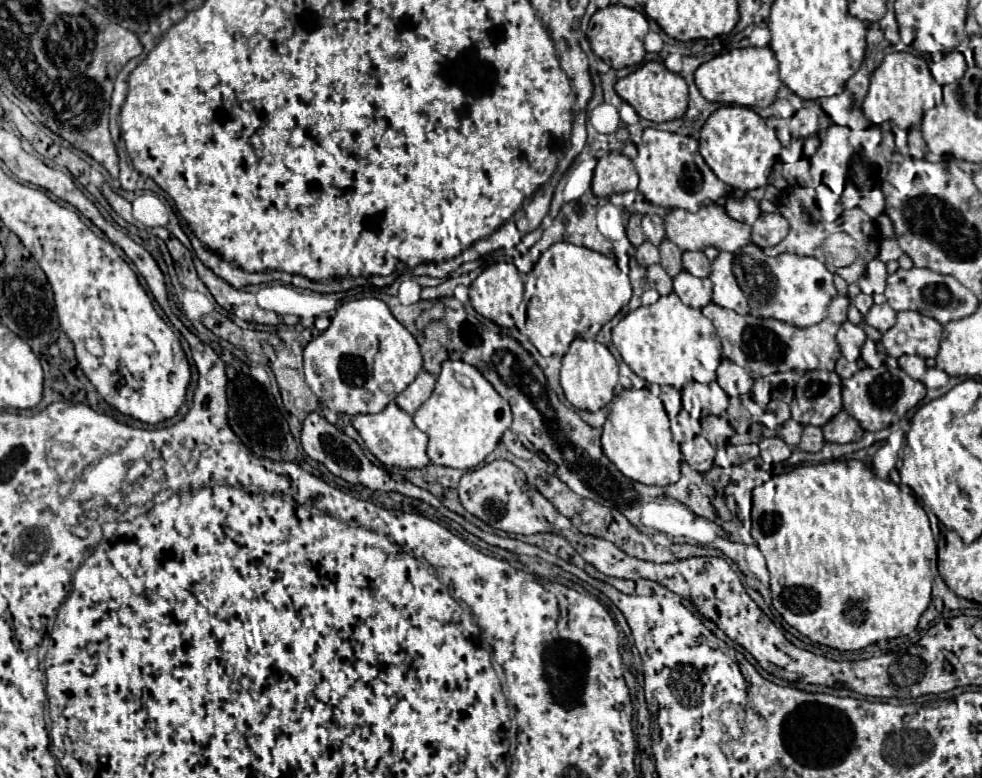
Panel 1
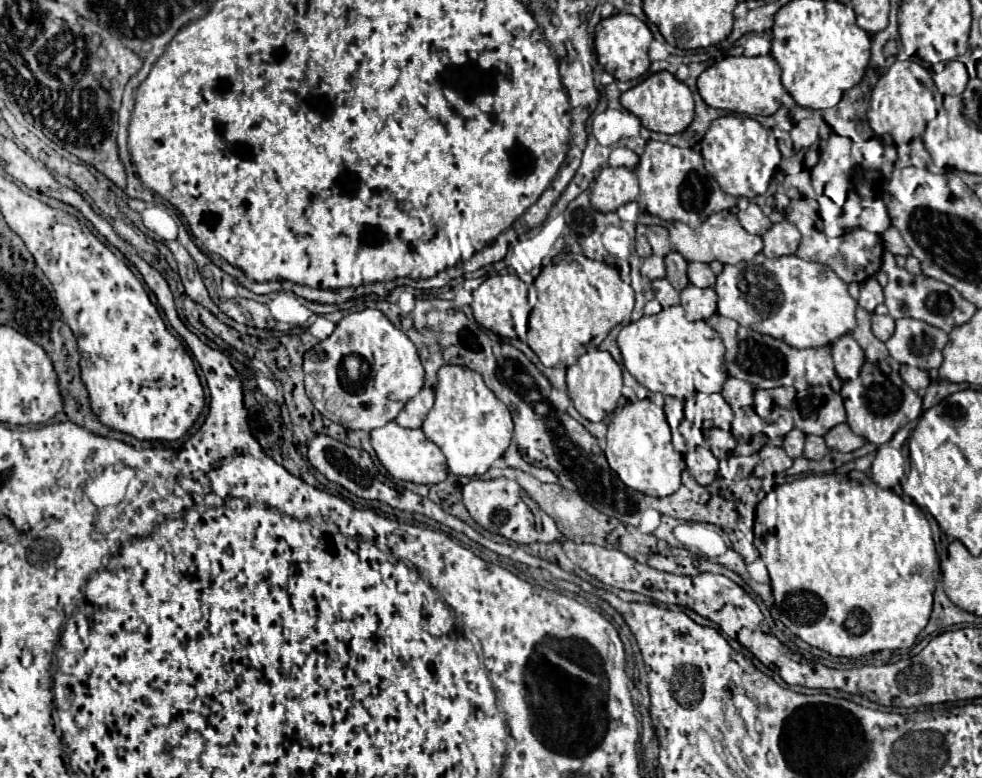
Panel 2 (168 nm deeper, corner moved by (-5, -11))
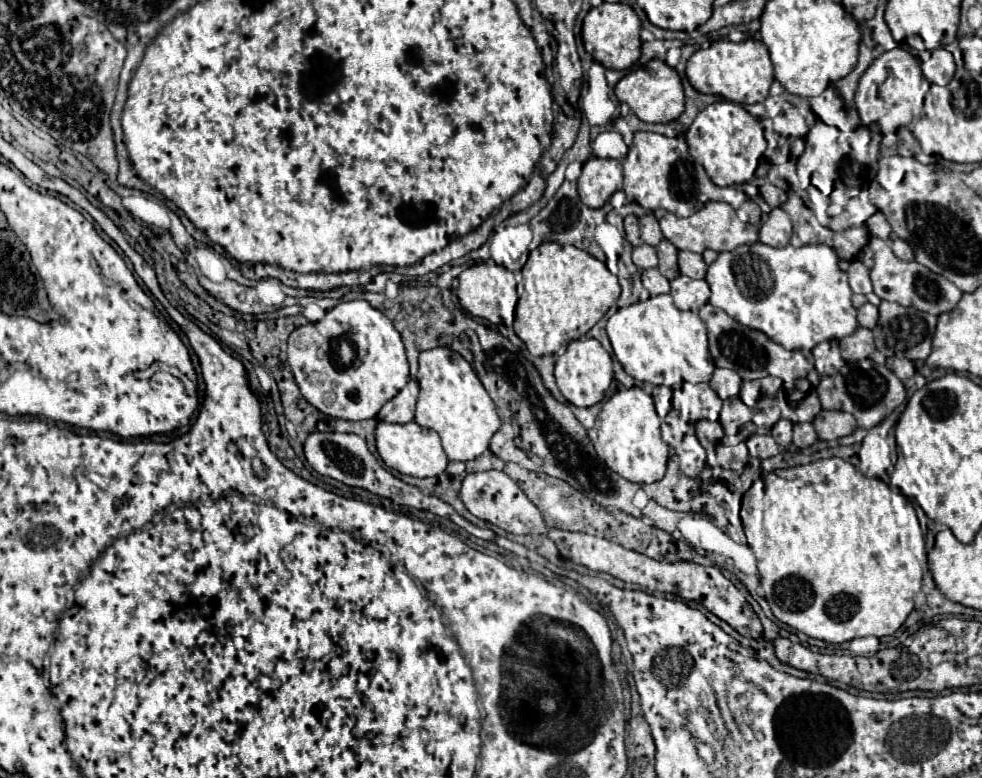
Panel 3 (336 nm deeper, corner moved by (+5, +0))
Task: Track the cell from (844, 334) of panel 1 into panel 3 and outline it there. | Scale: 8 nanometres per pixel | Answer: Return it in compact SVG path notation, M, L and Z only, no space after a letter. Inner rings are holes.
M836 338L820 342L812 354L816 358L816 370L820 376L834 376L844 366L844 360L840 356L840 342Z

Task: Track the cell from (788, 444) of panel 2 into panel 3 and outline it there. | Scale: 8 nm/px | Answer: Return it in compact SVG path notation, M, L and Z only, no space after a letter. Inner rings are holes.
M778 420L772 428L772 438L778 442L778 444L790 444L792 442L792 422L790 420Z

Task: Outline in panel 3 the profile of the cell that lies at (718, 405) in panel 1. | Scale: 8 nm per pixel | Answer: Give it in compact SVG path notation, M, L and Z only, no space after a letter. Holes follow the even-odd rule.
M685 382L679 389L673 390L672 408L679 412L680 417L695 425L699 420L718 420L718 414L722 408L722 400L714 394L708 383L692 384Z

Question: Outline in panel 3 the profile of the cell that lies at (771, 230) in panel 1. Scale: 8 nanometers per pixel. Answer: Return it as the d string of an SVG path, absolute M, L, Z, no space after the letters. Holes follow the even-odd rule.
M772 208L766 222L760 228L760 242L772 248L784 248L790 242L792 222L782 208Z

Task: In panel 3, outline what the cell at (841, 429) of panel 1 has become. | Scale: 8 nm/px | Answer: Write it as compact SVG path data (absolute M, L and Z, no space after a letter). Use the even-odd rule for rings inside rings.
M822 410L816 418L814 418L814 430L818 434L820 440L838 440L842 436L848 436L856 430L856 420L854 416L846 414L846 412L838 412L838 410Z

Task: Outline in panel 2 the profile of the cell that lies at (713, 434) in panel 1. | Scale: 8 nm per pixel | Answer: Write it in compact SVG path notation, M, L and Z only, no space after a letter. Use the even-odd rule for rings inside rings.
M716 427L706 429L706 431L704 431L704 439L706 439L706 443L710 446L710 451L714 453L714 457L716 457L718 461L728 459L730 453L733 452L734 447L737 445L731 432Z

